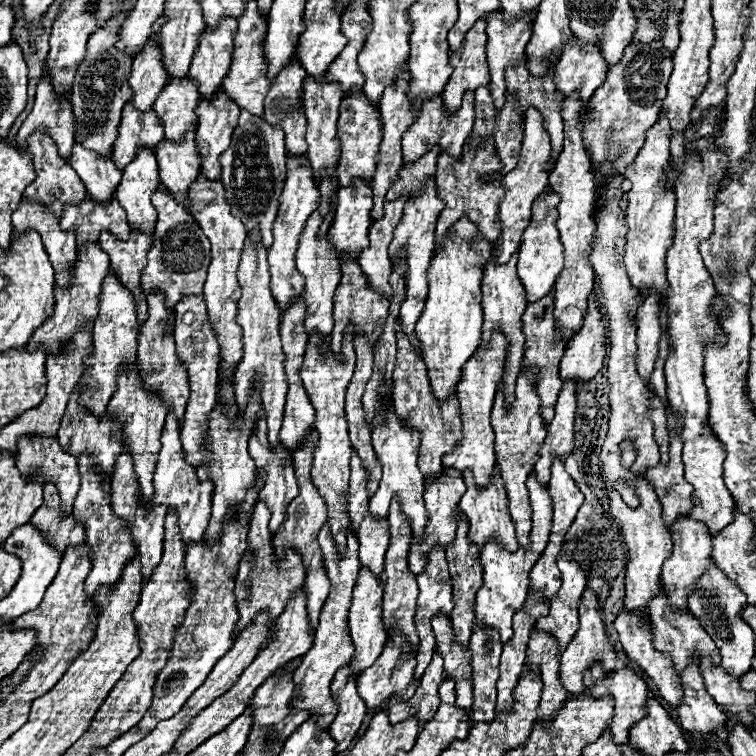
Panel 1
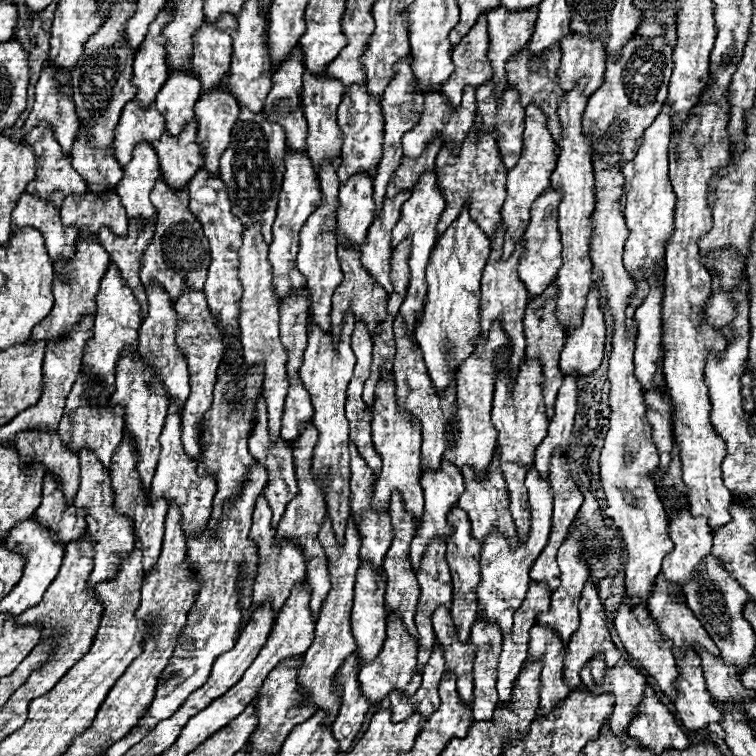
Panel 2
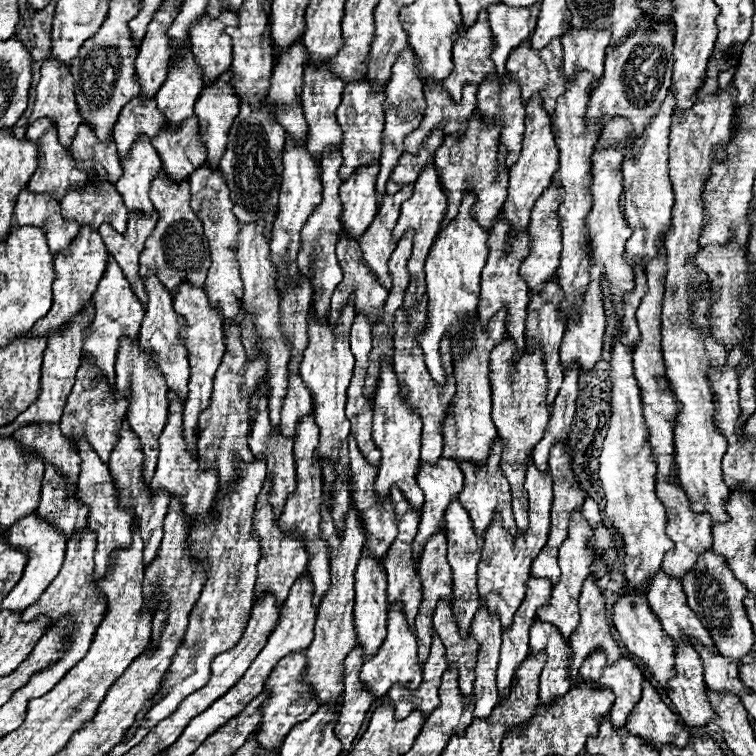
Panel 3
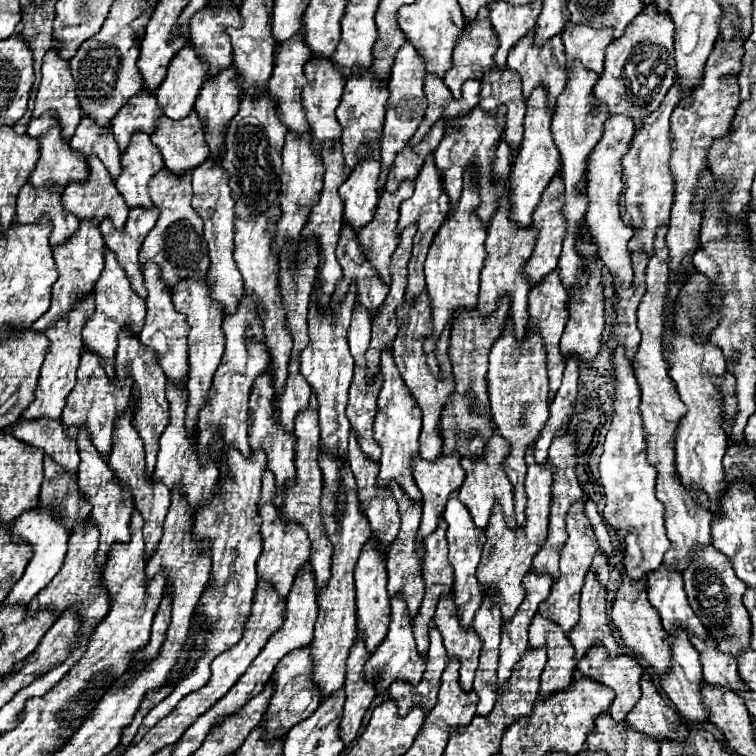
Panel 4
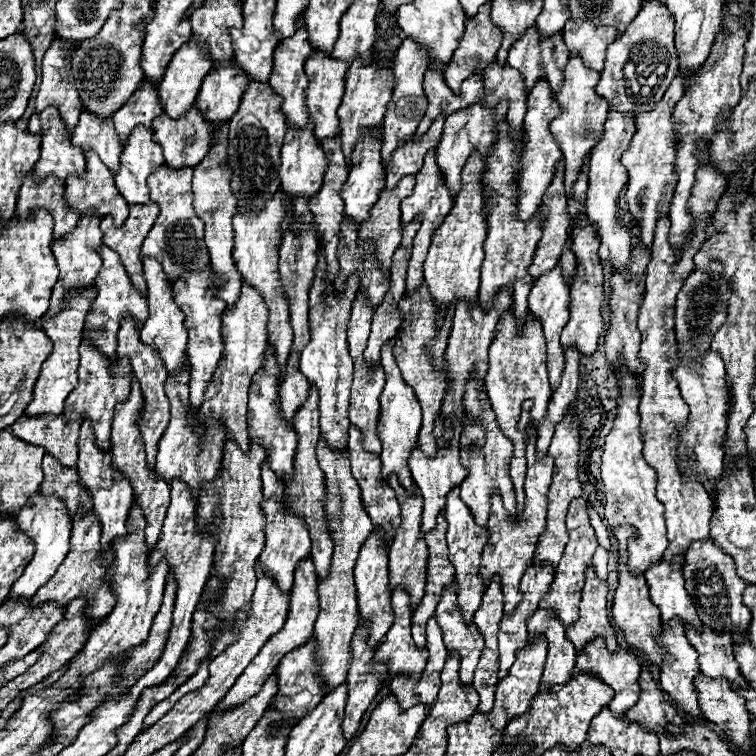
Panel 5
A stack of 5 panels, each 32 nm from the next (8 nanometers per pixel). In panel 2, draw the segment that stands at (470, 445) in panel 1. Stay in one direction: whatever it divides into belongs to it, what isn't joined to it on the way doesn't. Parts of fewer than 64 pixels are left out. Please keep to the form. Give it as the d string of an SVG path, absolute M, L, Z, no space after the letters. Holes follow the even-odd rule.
M496 320L490 328L488 336L478 336L478 342L474 346L474 352L456 368L456 420L458 420L458 436L452 440L452 446L444 452L444 460L456 464L458 468L462 466L472 466L476 474L482 474L484 468L490 466L492 452L496 446L498 432L494 430L494 424L490 420L490 410L492 410L492 394L494 394L494 352L508 342L504 328L500 328L500 320Z

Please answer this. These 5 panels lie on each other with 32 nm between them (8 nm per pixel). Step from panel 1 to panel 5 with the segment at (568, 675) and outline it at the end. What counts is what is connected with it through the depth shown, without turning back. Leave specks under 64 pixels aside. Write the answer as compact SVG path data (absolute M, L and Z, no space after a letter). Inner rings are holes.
M592 564L586 568L586 584L582 590L582 602L580 602L580 616L576 624L570 624L566 628L568 638L572 644L582 650L584 644L596 636L602 636L608 644L608 650L618 648L616 630L610 622L608 608L606 608L606 596L608 586L604 580L600 580L592 568Z

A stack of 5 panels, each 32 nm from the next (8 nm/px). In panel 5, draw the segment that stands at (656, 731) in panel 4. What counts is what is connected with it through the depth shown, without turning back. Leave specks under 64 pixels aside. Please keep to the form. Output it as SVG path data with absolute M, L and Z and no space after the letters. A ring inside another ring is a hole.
M642 664L638 682L640 682L640 698L626 712L628 720L636 724L644 724L644 728L650 728L656 734L662 728L684 724L684 718L678 714L676 706L666 698L666 694L658 688L646 664Z

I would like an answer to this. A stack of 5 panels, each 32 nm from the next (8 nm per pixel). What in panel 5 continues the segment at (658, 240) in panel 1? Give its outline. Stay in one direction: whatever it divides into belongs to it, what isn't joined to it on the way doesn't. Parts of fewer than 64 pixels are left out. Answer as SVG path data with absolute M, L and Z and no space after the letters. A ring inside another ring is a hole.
M678 70L672 84L668 86L664 98L654 106L654 110L638 114L636 116L636 126L638 132L630 142L628 152L622 156L622 164L628 168L628 190L626 190L626 202L632 218L640 224L642 228L642 244L648 248L652 246L652 236L654 236L654 226L660 216L664 216L670 208L672 192L676 186L676 170L674 170L674 160L676 160L676 148L674 148L674 122L672 122L672 112L676 102L684 94L684 70ZM662 202L662 212L658 212L658 206Z

